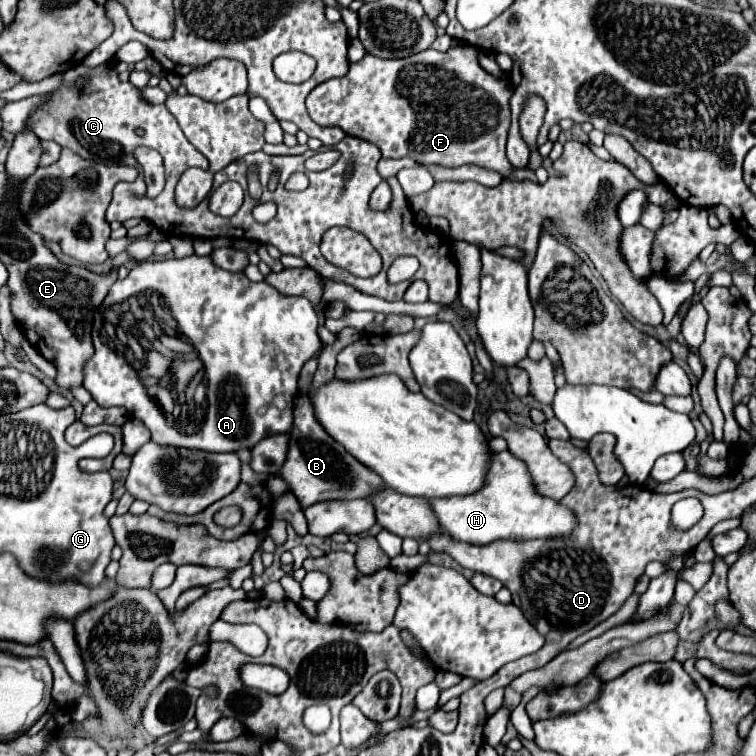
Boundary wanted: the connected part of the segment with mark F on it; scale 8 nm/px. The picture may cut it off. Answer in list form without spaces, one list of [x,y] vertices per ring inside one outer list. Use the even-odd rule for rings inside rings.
[[[459,44],[447,52],[435,48],[423,50],[403,60],[381,60],[365,54],[359,62],[349,66],[349,72],[341,78],[333,78],[313,88],[307,96],[307,112],[313,122],[321,126],[337,126],[347,136],[363,138],[375,144],[383,158],[409,156],[425,164],[461,166],[477,164],[499,172],[509,178],[515,170],[505,156],[505,140],[509,130],[509,98],[511,82],[491,76],[479,66],[479,52],[473,46]]]

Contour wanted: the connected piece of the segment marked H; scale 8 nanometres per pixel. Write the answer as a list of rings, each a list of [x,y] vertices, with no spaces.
[[[495,452],[491,468],[487,472],[487,484],[471,496],[433,498],[429,500],[443,530],[465,544],[489,544],[497,540],[537,540],[537,538],[561,538],[569,536],[577,528],[577,516],[561,506],[559,500],[537,494],[529,468],[521,458],[511,452]]]

